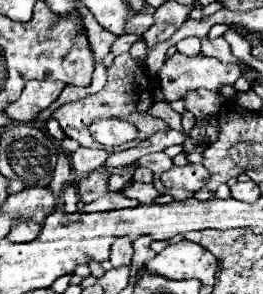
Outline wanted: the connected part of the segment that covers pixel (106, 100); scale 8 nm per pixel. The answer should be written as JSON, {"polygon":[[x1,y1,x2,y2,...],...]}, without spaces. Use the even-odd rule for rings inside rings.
{"polygon":[[116,56,114,62,106,68,108,72,108,78,106,78,106,86,98,92,98,94,92,94,84,100,78,100,78,102,70,102,70,104,64,104,60,106,52,116,60,122,62,130,66,132,68,138,76,140,78,144,82,144,82,147,88,148,104,148,107,152,121,152,129,148,138,145,144,138,160,132,160,130,168,130,168,124,164,120,158,120,154,116,148,114,150,106,154,104,152,102,152,96,150,96,150,78,144,70,144,66,140,62,136,62,134,58,130,56],[100,118,122,118,126,122,130,122,132,126,138,128,138,138,130,141,126,144,122,144,116,148,102,146,99,142,94,140,90,136,90,124,100,120]]}

